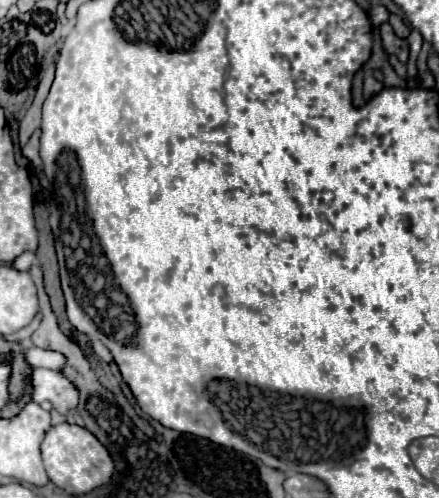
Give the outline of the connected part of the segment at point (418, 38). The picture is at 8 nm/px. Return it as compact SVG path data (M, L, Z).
M413 30L407 37L407 42L410 49L409 56L418 56L423 43L423 38L421 34L418 31Z

